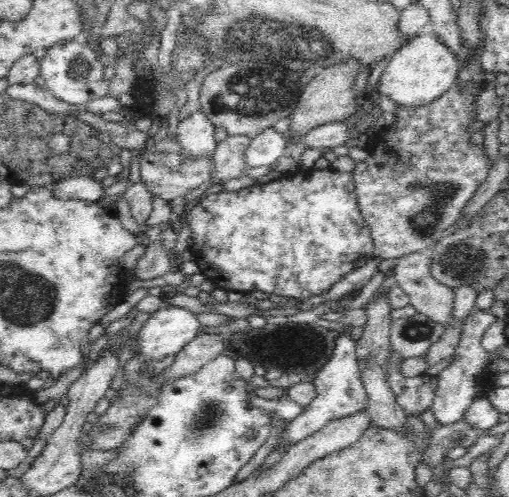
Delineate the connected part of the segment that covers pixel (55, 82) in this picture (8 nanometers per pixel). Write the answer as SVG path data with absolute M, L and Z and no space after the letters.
M81 39L48 48L48 53L40 61L40 67L45 87L64 103L80 106L94 99L109 96L109 81L104 79L104 65L99 60L99 53L93 45L88 45Z

